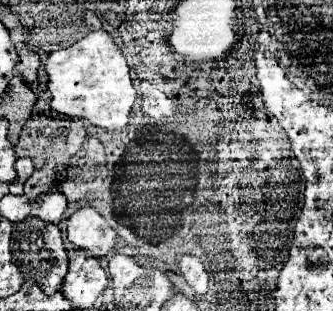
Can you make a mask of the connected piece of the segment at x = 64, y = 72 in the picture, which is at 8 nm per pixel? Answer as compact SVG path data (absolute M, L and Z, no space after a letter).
M105 30L91 32L77 44L49 54L45 72L49 76L49 92L53 96L51 108L55 112L71 118L85 118L93 126L105 130L117 130L127 124L129 110L135 100L135 94L131 92L129 66L123 52L109 34L105 34Z

